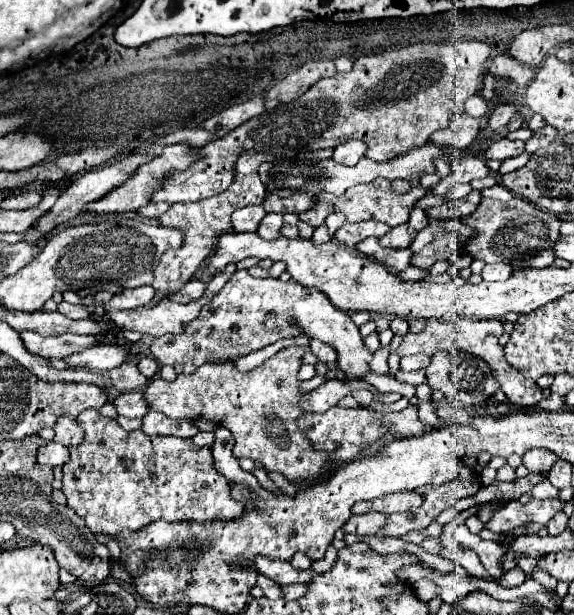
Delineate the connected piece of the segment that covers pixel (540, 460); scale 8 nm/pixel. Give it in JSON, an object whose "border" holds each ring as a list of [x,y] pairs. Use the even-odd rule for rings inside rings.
{"border":[[[535,448],[535,450],[529,450],[525,456],[523,456],[523,466],[533,472],[533,474],[543,474],[547,476],[551,466],[555,464],[557,456],[549,450],[541,450],[541,448]]]}

